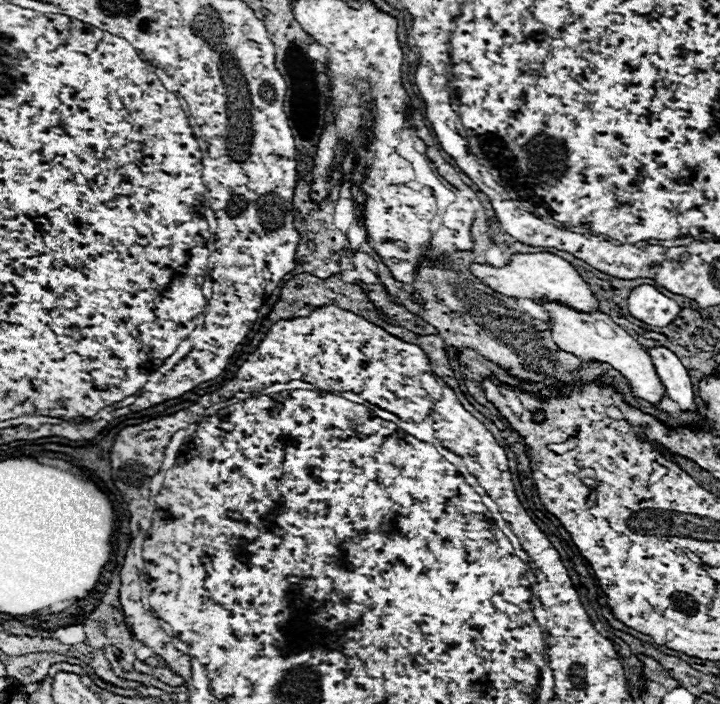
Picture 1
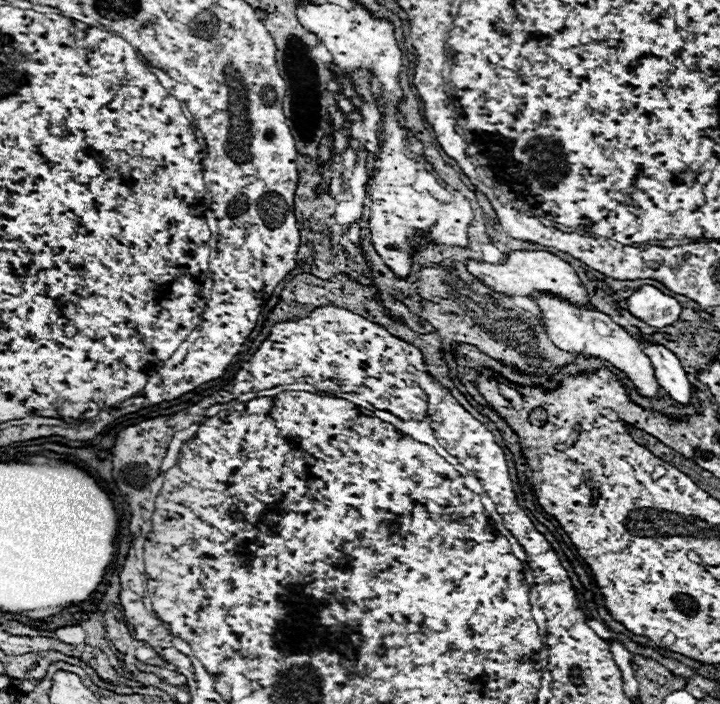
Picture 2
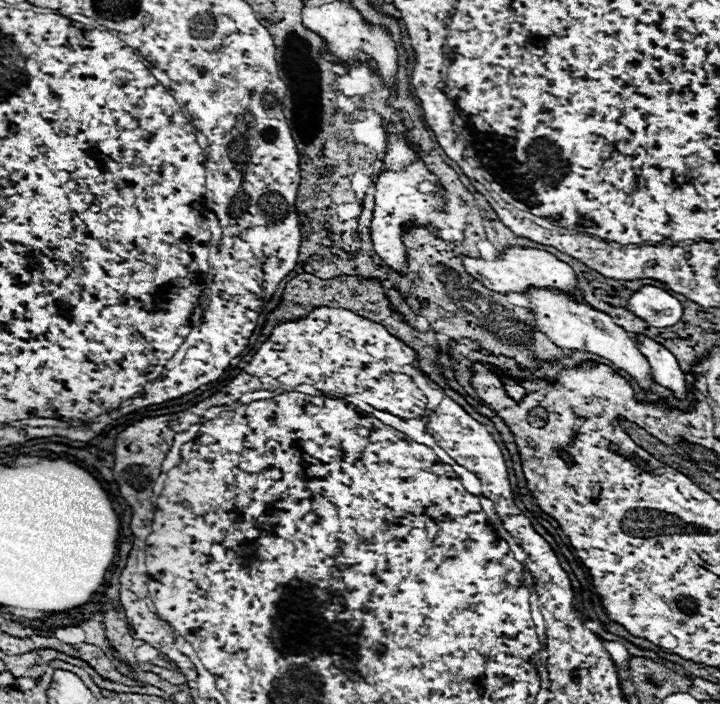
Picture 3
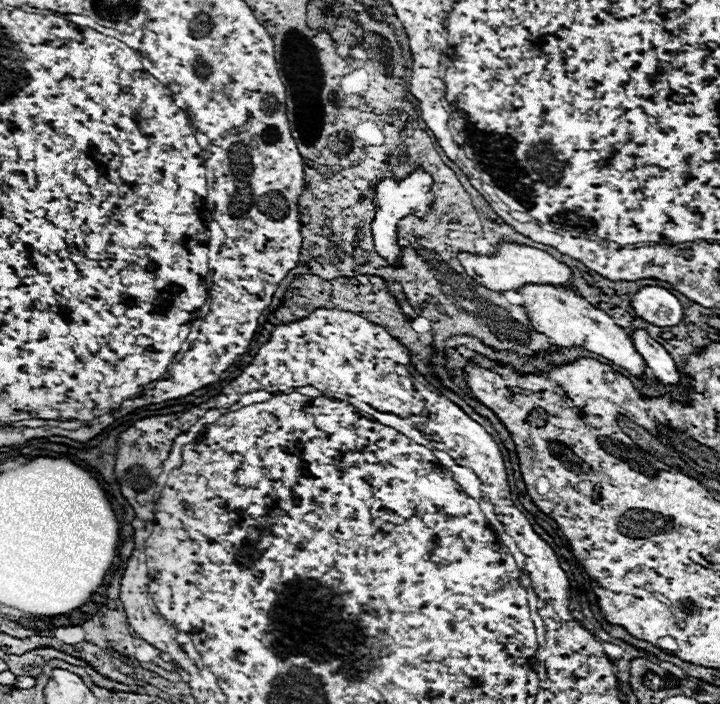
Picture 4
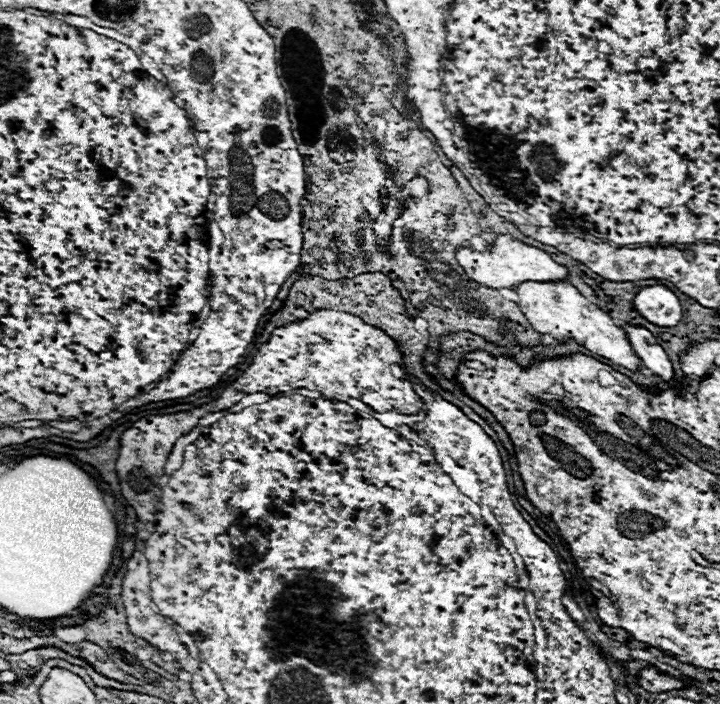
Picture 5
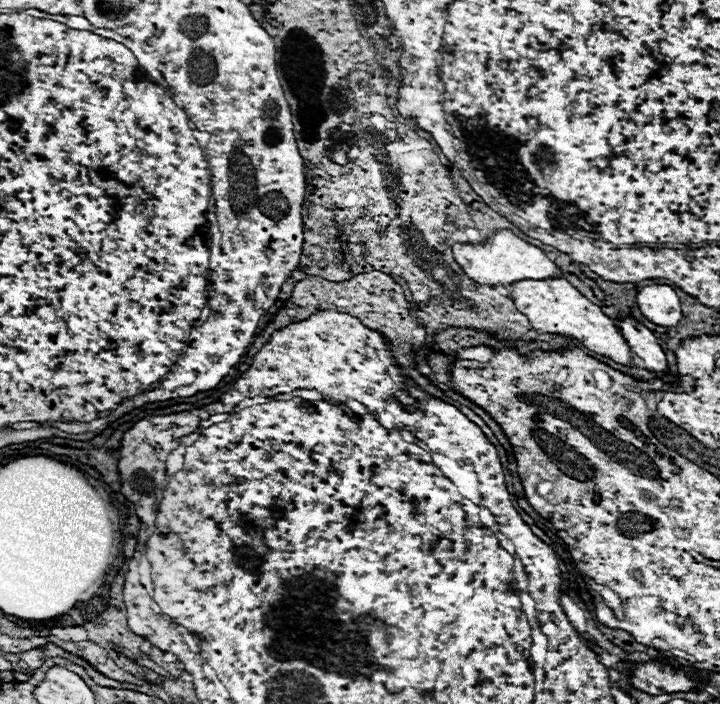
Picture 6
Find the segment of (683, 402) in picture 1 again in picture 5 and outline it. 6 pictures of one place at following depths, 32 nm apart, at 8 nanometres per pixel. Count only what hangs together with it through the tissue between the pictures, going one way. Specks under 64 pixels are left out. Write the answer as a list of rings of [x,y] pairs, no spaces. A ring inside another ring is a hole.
[[[626,324],[624,332],[626,332],[626,338],[628,338],[632,350],[642,358],[644,368],[652,370],[656,376],[662,376],[662,380],[666,380],[666,382],[674,378],[672,362],[668,360],[668,354],[664,352],[664,348],[650,334],[650,330],[646,330],[644,326]]]

